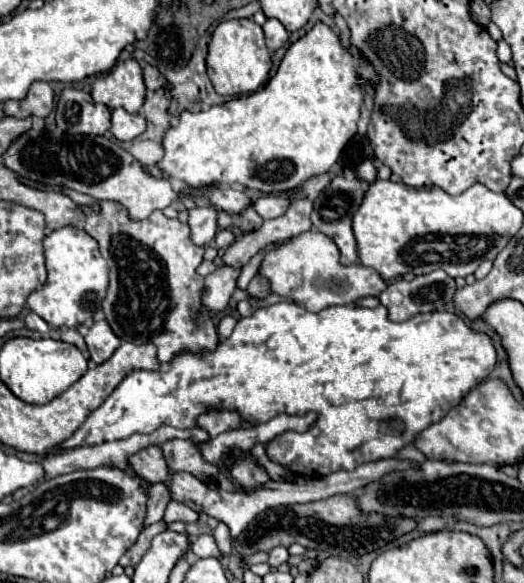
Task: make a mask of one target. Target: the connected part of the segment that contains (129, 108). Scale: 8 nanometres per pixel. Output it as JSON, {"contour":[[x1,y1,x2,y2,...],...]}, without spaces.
{"contour":[[134,58,118,62,110,72,98,76,92,84,92,98,98,104,124,108,126,112,138,112,144,104,146,86,142,80,140,64]]}

